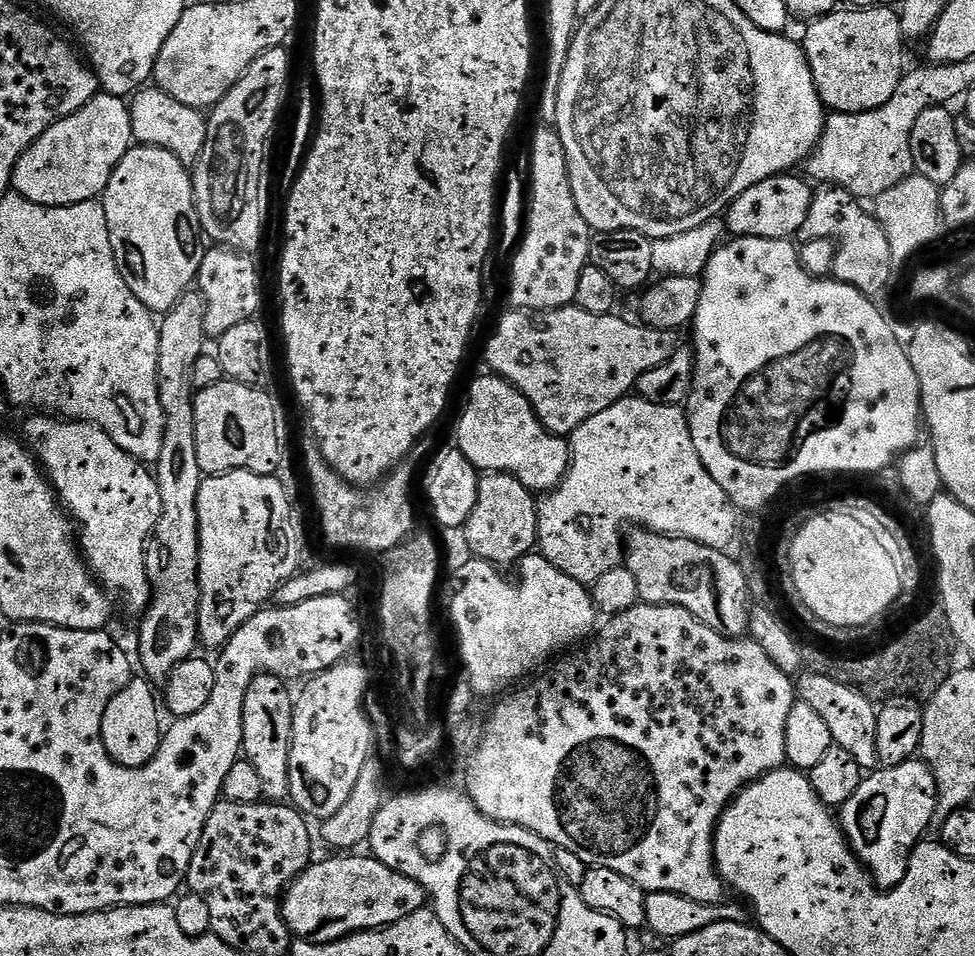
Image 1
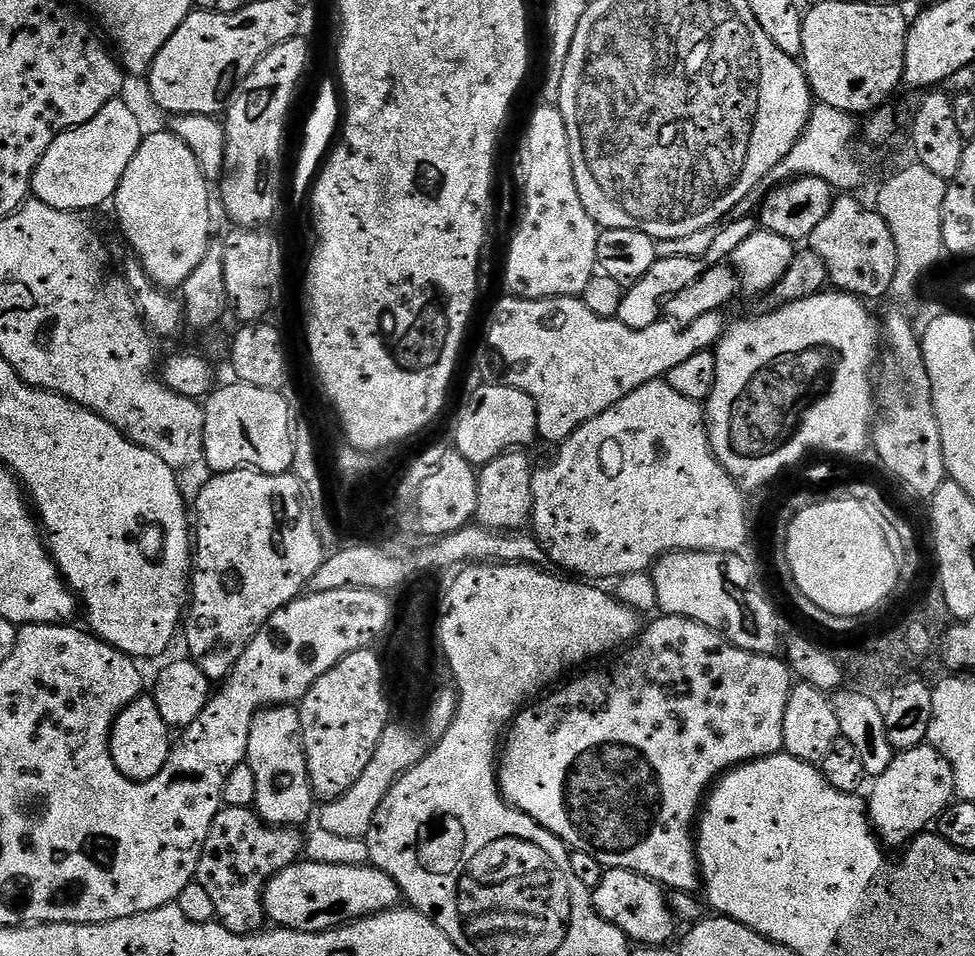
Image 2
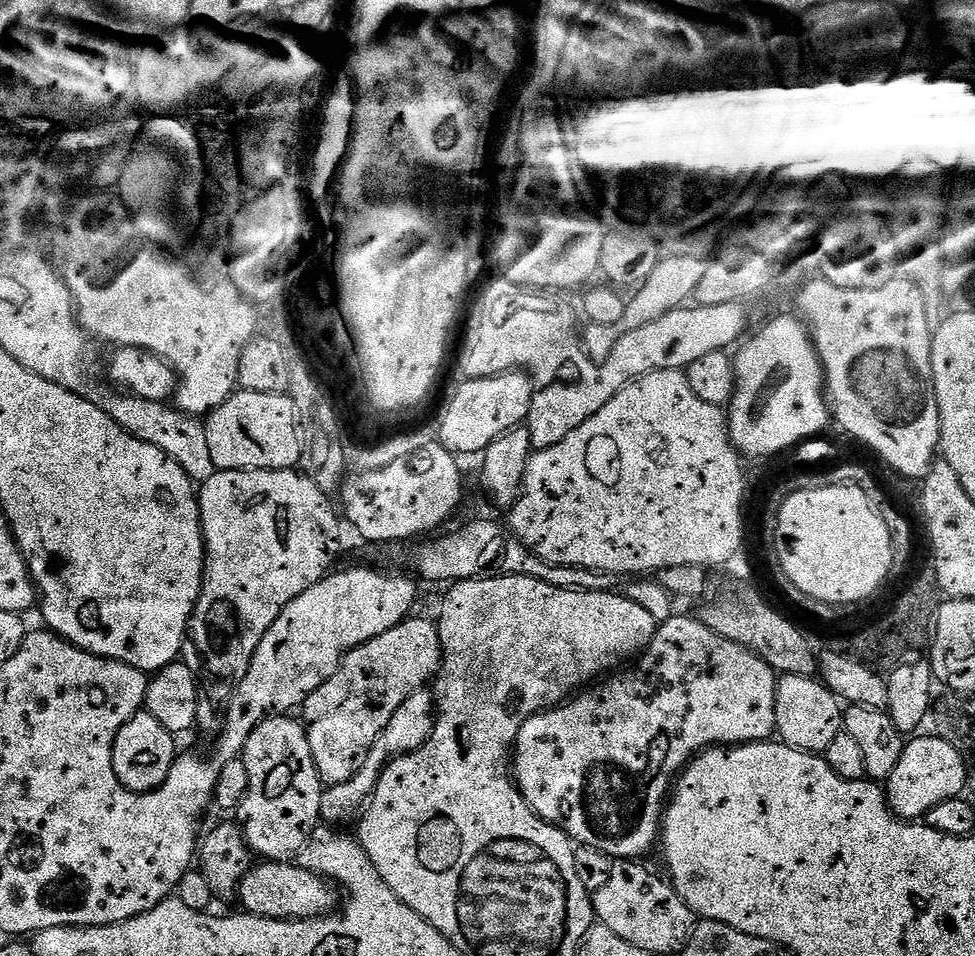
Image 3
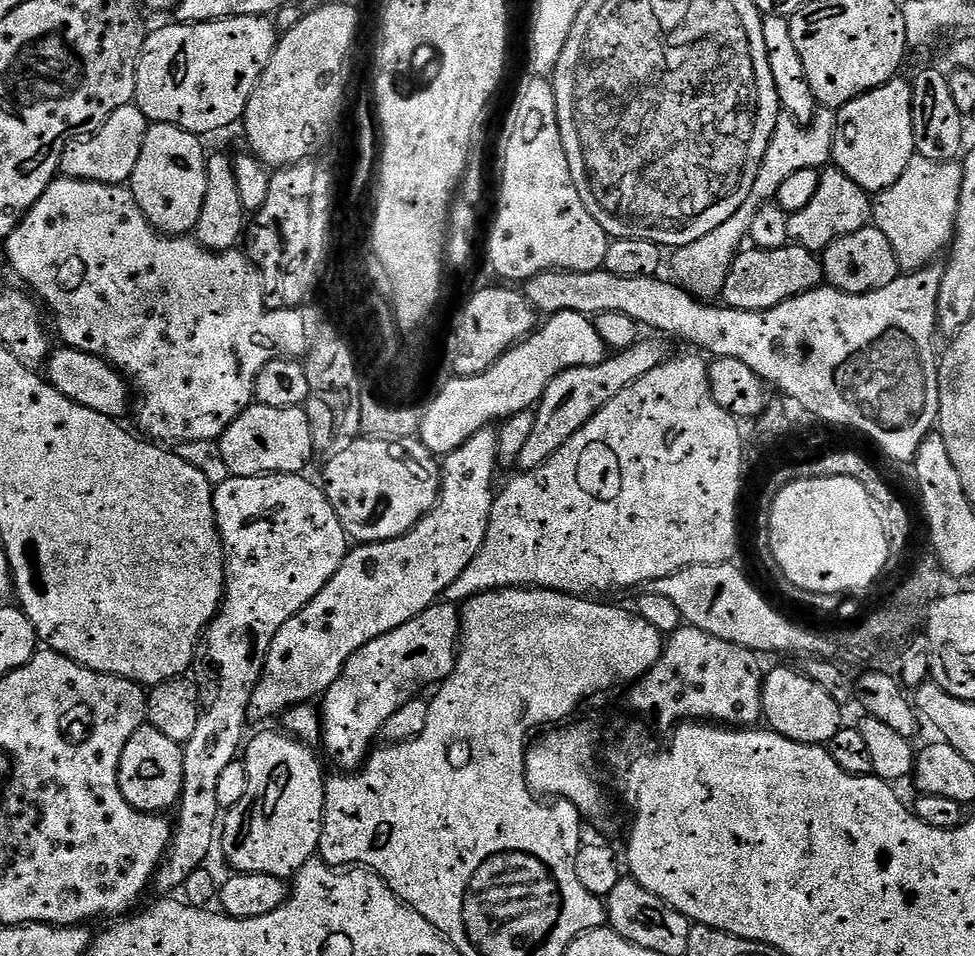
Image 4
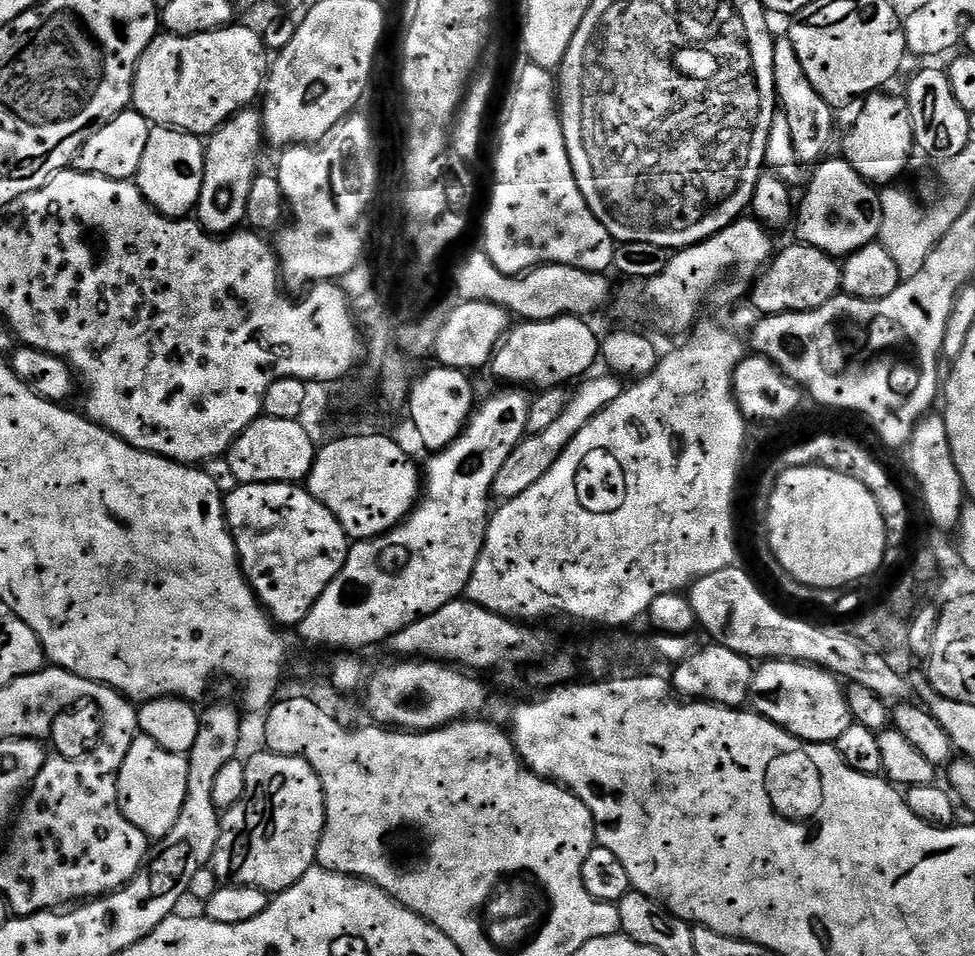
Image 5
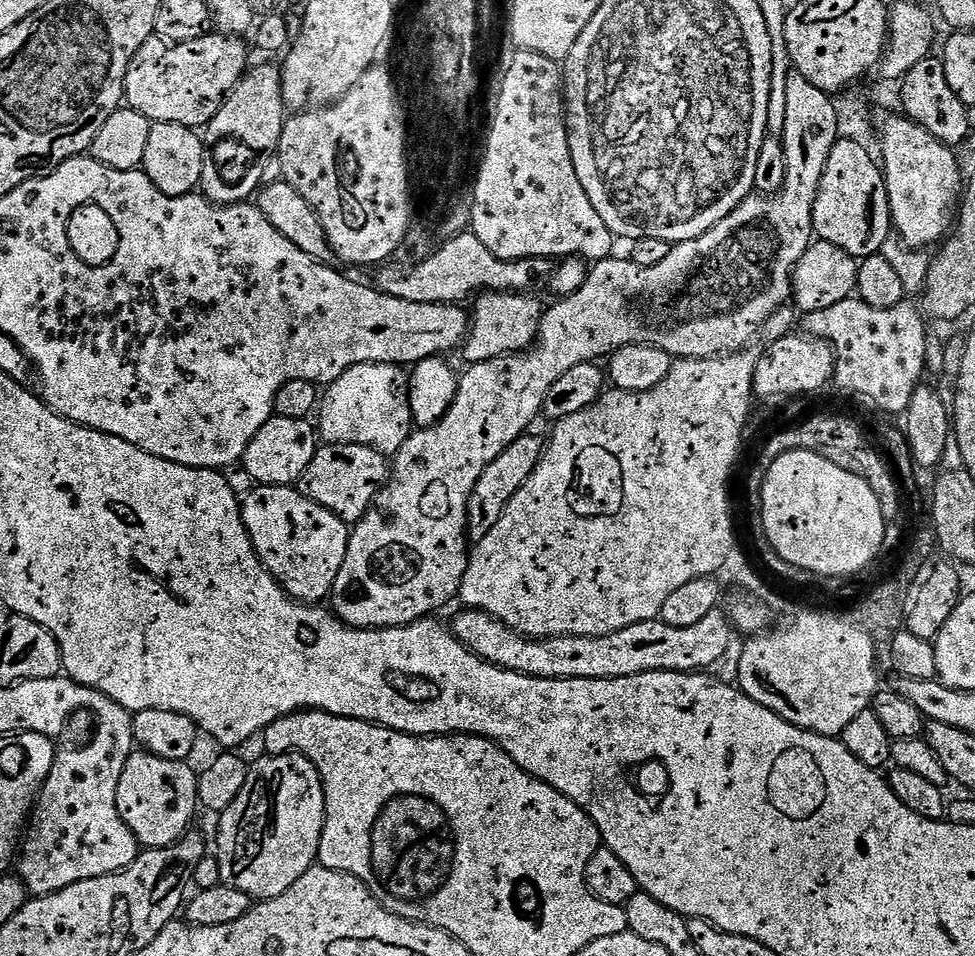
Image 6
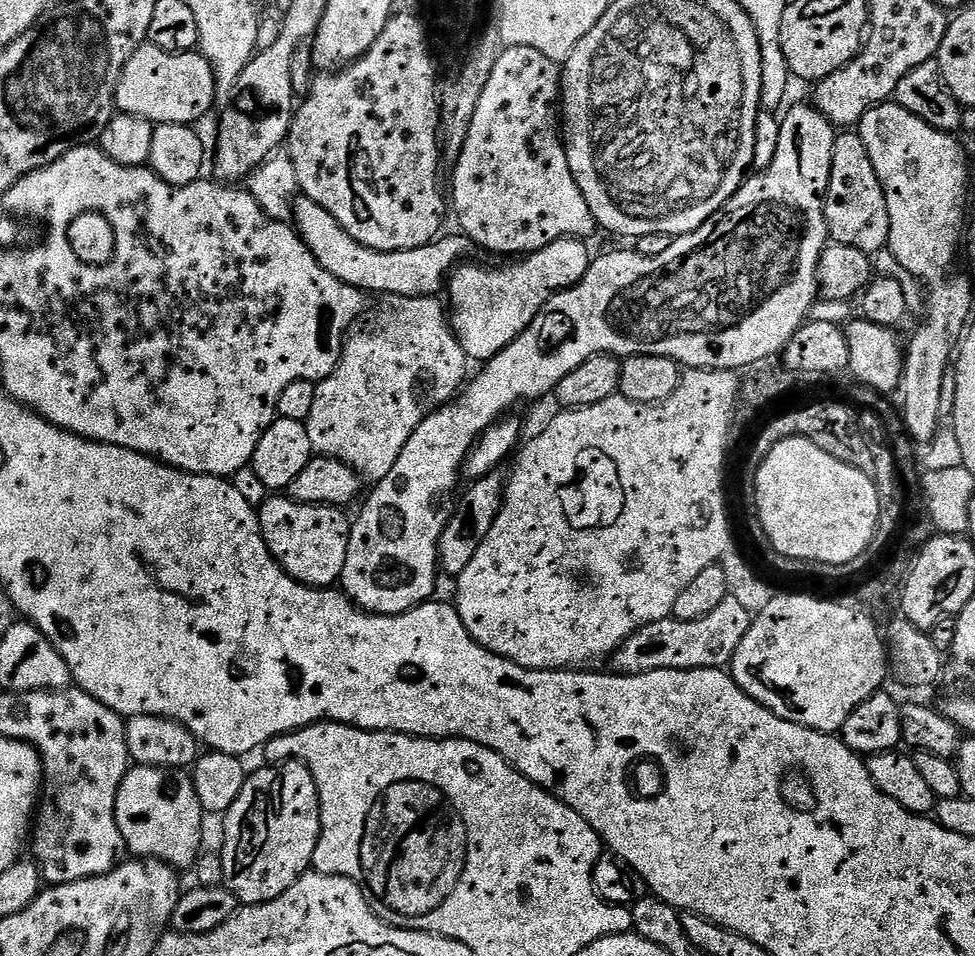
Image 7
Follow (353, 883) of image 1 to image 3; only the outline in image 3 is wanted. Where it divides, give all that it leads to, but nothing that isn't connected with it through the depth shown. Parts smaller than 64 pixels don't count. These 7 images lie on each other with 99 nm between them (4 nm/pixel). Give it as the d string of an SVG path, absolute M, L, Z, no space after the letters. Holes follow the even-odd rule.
M295 862L257 863L248 871L246 878L242 878L238 893L238 904L244 907L241 909L247 915L267 920L313 920L319 916L331 916L337 911L341 900L341 893L333 881Z

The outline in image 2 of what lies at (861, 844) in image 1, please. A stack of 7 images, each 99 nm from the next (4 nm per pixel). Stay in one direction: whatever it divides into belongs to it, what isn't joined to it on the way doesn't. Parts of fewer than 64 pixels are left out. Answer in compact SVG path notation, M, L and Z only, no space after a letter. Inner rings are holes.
M931 744L896 752L890 766L881 776L871 781L872 793L866 796L868 823L885 849L903 849L925 830L935 825L936 819L954 800L954 776L951 766Z

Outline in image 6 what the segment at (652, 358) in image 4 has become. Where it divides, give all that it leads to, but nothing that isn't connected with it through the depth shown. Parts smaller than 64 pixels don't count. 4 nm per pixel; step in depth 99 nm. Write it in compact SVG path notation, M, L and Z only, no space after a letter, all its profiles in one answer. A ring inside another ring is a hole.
M532 435L519 436L510 446L506 446L506 450L502 450L502 454L498 458L494 458L494 462L490 462L490 466L486 466L482 478L478 478L474 490L468 495L466 535L469 541L479 542L482 538L486 538L486 534L490 534L490 530L494 530L494 526L498 526L498 518L502 518L502 514L514 498L514 494L518 494L518 490L522 490L522 486L530 478L530 474L534 474L534 470L540 464L546 444L543 439L540 441L538 437Z

